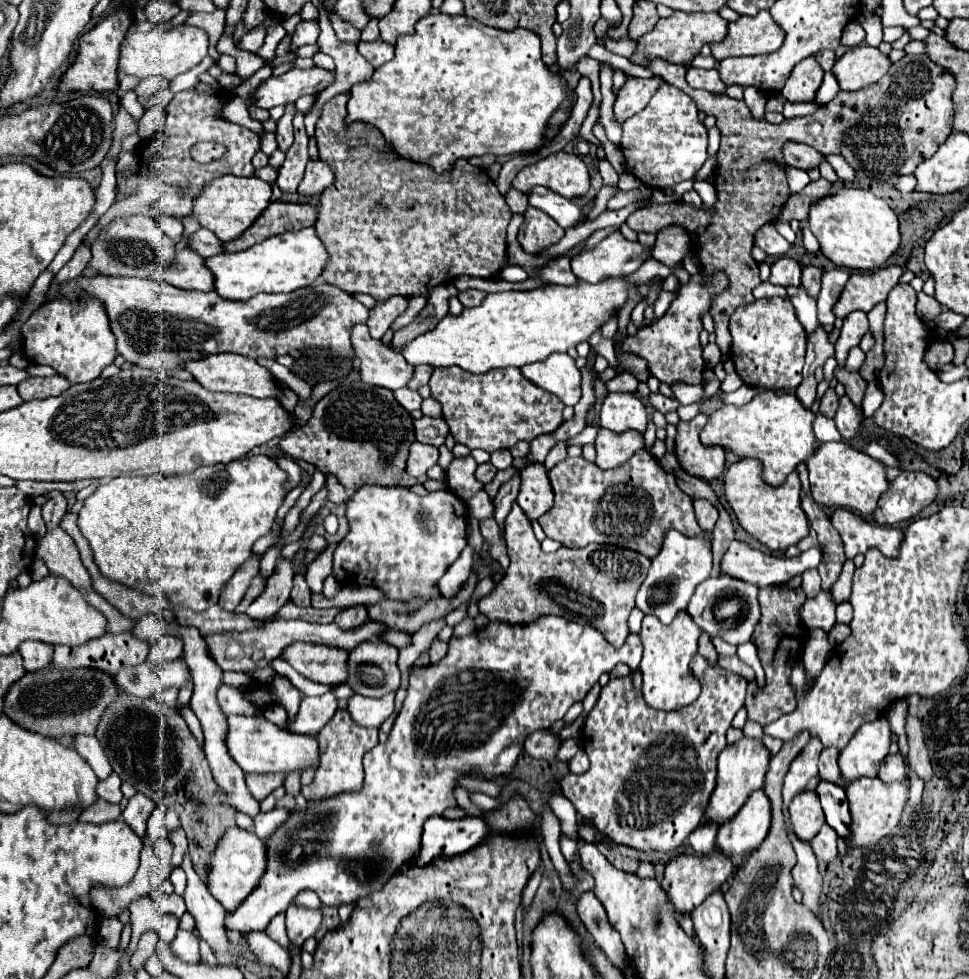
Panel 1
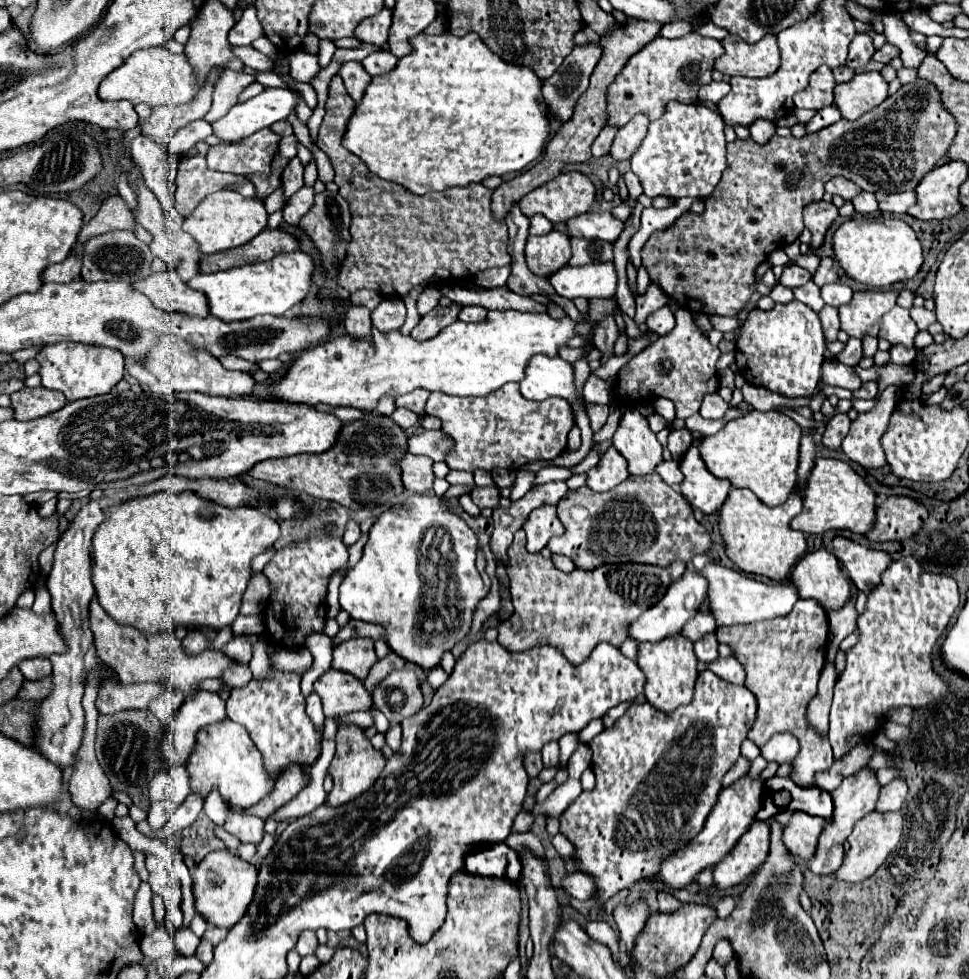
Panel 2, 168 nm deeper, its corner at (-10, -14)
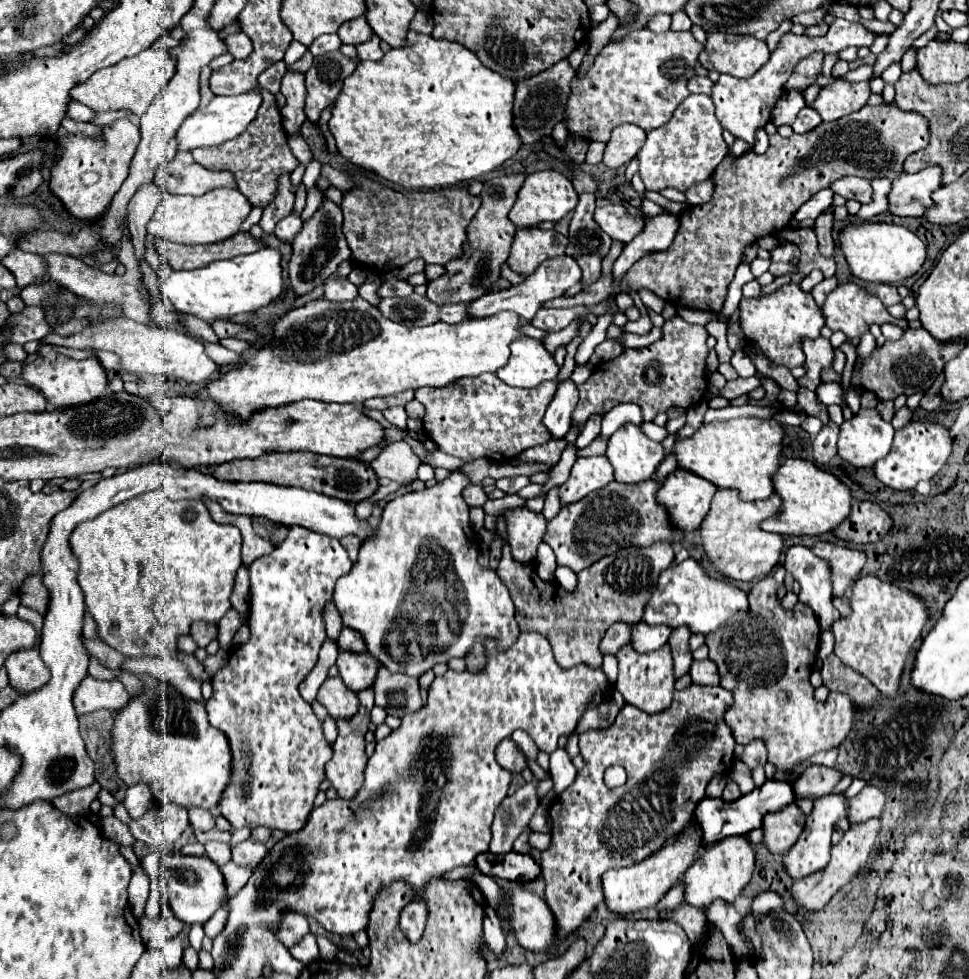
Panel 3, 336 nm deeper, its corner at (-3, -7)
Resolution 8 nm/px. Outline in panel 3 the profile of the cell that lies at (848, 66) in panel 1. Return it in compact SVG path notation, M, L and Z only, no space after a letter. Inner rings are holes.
M834 80L832 84L820 90L818 98L812 102L812 108L820 114L824 122L832 122L860 110L866 104L868 96L870 96L868 82L850 84L844 80Z

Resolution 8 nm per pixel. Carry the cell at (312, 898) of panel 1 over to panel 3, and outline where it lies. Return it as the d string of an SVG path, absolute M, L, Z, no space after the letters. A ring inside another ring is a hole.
M318 936L318 948L320 948L320 958L328 960L328 962L332 962L338 952L338 946L334 942L330 942L326 936Z

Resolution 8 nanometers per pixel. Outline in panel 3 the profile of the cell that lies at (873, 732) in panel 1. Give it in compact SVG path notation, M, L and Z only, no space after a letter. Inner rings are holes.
M828 794L828 796L822 796L816 802L812 814L806 818L806 824L804 824L800 838L782 856L784 868L794 880L800 880L808 874L814 874L828 864L828 860L830 860L830 836L832 836L832 830L834 830L834 822L846 818L846 810L848 810L848 798L844 794Z

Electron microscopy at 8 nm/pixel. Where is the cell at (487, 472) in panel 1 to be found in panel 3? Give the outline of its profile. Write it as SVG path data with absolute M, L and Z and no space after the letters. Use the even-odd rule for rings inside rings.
M480 484L466 486L464 492L462 492L462 498L464 498L464 502L468 506L484 506L484 502L486 502L486 494L484 494L484 490L482 490Z

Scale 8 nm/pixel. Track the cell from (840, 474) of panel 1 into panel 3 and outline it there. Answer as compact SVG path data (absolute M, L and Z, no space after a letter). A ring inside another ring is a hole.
M788 458L774 474L774 494L782 498L780 512L766 518L760 528L782 536L818 536L836 528L850 514L850 490L830 472L818 468L814 462Z

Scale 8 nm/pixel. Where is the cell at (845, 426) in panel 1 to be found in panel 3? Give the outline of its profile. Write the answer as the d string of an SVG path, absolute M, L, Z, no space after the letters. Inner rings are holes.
M860 410L840 426L838 456L856 468L872 466L890 452L892 438L892 424L884 422L876 410Z

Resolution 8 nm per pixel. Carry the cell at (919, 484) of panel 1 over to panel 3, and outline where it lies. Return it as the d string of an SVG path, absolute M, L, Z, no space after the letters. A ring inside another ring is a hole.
M852 502L850 516L840 522L832 534L852 544L878 542L892 528L892 520L880 504L874 502Z

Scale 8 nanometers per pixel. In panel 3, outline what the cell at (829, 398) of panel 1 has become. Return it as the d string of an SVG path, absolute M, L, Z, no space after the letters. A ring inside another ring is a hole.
M834 422L824 426L822 432L814 438L812 454L820 466L826 466L836 456L836 440L838 440L838 426Z

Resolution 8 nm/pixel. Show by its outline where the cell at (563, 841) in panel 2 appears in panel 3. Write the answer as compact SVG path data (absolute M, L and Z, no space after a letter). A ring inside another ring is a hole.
M530 832L528 844L530 844L532 848L536 848L536 850L544 850L544 848L548 848L548 844L550 844L550 836L548 836L548 834L542 834L542 832Z

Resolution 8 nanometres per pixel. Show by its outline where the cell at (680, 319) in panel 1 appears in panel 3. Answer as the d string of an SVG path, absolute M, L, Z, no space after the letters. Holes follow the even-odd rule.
M674 316L672 320L666 320L662 330L664 336L648 348L626 348L618 358L608 360L608 364L602 362L594 368L592 376L578 386L580 400L572 412L572 426L582 430L590 416L604 416L622 402L638 404L642 408L642 418L650 422L656 414L666 412L672 406L690 408L704 398L704 390L708 386L704 376L704 364L708 356L706 328L688 324L680 316Z

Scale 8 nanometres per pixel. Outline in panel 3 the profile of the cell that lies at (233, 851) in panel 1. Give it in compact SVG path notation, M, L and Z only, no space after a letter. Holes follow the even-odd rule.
M166 852L162 856L160 892L162 892L162 902L174 912L174 916L180 922L192 926L192 924L204 924L218 908L224 906L226 884L220 868L214 862L210 862L206 856L176 854L172 858L172 852Z

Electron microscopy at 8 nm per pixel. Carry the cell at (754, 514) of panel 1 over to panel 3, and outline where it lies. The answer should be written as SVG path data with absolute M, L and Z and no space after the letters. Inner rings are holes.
M716 490L712 498L712 508L702 520L700 536L702 536L704 552L716 566L718 574L740 582L750 582L754 578L760 578L772 572L782 552L782 536L760 530L760 522L774 516L780 504L782 502L776 494L772 494L766 500L742 502L736 490Z

